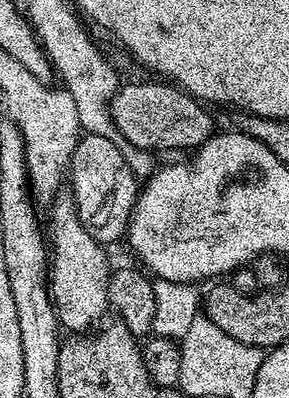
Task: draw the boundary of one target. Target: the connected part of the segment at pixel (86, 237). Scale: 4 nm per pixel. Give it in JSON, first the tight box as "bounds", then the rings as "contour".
{"bounds":[49,193,111,336],"contour":[[[58,193],[51,203],[51,209],[53,211],[49,214],[49,220],[53,224],[53,238],[51,234],[49,280],[53,306],[57,310],[57,321],[66,331],[85,336],[92,331],[89,330],[92,326],[100,327],[106,321],[105,313],[110,313],[111,265],[109,266],[109,258],[105,255],[106,247],[97,242],[95,236],[87,232],[87,228],[83,228],[83,220],[79,220],[72,193]]]}

